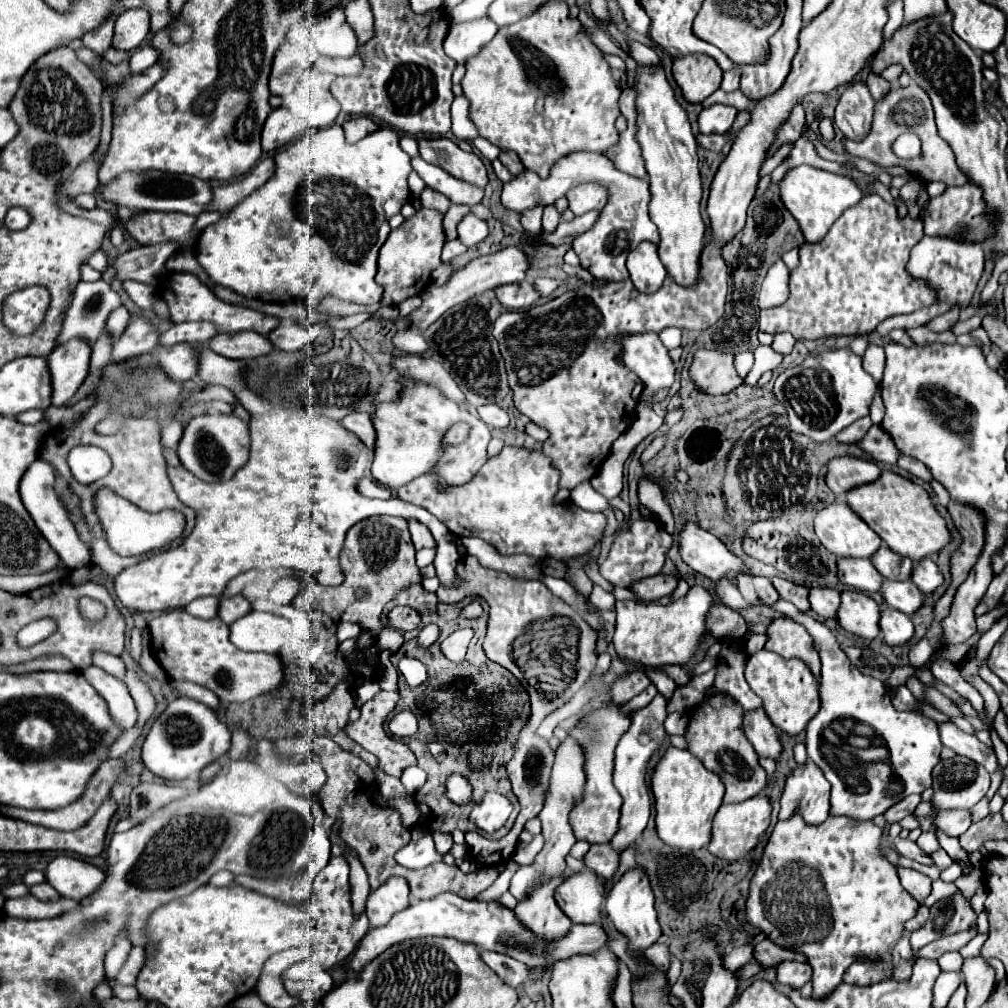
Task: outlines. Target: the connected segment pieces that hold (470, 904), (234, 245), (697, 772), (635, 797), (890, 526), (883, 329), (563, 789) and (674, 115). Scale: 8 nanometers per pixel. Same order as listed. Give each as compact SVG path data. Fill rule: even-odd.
M439 895L431 901L411 901L411 907L407 907L407 911L401 911L399 915L395 915L385 927L379 929L371 929L365 937L363 943L359 943L355 955L345 963L347 969L351 969L353 973L359 973L367 963L371 963L375 957L379 957L383 951L387 951L389 947L409 941L409 939L417 939L417 937L453 937L457 941L465 941L465 943L473 943L479 949L489 949L489 951L499 951L505 955L511 955L523 963L527 963L531 969L547 969L551 971L553 965L557 961L569 959L573 955L587 955L587 953L595 953L597 949L605 947L609 941L607 931L593 923L593 925L573 925L571 931L557 939L557 941L547 941L541 939L539 935L535 935L533 931L529 931L515 915L513 909L501 905L499 901L467 901L461 899L457 895Z
M331 125L327 129L319 129L313 135L305 135L299 141L287 145L285 149L277 151L275 159L275 173L273 177L261 185L259 189L255 189L251 195L247 195L247 199L243 199L241 203L237 203L231 211L227 211L227 215L223 219L219 219L217 223L205 227L205 231L199 235L197 239L197 261L205 267L207 275L221 287L227 287L231 291L235 291L237 295L243 295L247 299L259 299L259 301L267 301L267 303L293 303L293 301L319 301L325 295L339 295L345 301L357 301L357 303L377 303L383 295L383 289L373 281L375 273L377 273L377 253L381 249L381 245L385 243L387 235L389 235L389 219L393 215L399 213L399 209L411 201L411 191L407 187L407 177L413 171L411 167L411 157L405 155L405 151L399 147L399 136L391 127L381 127L379 131L367 135L365 139L361 139L359 143L347 143L345 137L341 135L341 127L339 125Z
M669 747L653 773L651 787L655 795L655 823L659 839L671 847L687 851L707 847L711 841L713 815L721 807L725 795L725 785L721 783L719 775L707 771L703 763L689 751Z
M637 709L631 715L631 725L629 729L623 733L623 737L619 739L619 745L615 749L615 771L613 771L613 783L617 787L617 791L623 797L623 807L621 807L621 821L619 821L619 831L615 835L615 839L611 841L611 845L617 851L627 849L629 845L633 845L641 831L645 829L647 821L649 821L649 809L651 809L651 795L649 795L649 787L647 787L647 765L649 759L663 747L663 741L667 739L667 731L663 727L663 721L667 717L667 711L645 711Z
M883 471L879 483L869 483L867 487L859 487L859 491L851 491L847 503L867 525L873 527L873 531L881 535L889 549L913 561L939 553L953 539L945 517L933 507L929 493L921 485L897 473Z
M925 235L911 251L911 259L907 263L907 273L913 279L927 281L927 285L935 289L937 303L933 303L931 307L923 307L923 309L917 309L907 315L895 315L895 317L883 321L877 329L879 335L887 337L889 331L893 331L893 329L921 327L921 325L929 323L933 317L947 313L951 307L959 307L961 311L967 309L973 299L973 293L977 289L977 283L983 275L983 267L985 267L985 255L983 255L983 249L979 243L959 243L959 241L951 241L947 237L927 237Z
M567 735L565 741L557 749L555 767L551 771L551 783L549 783L549 789L547 789L545 807L539 813L539 819L541 819L541 825L543 825L545 847L537 855L535 863L529 865L529 867L519 867L517 873L511 877L511 883L509 883L511 895L517 897L519 901L527 895L529 887L533 885L533 881L541 873L545 873L545 875L561 875L565 871L565 855L577 843L575 833L573 833L573 829L569 825L569 813L573 811L575 803L583 797L583 785L585 785L585 755L583 755L583 747L573 735Z
M639 69L637 77L637 139L643 147L643 159L647 173L651 177L651 203L649 217L657 225L661 243L659 259L663 261L669 275L681 285L691 287L699 281L701 271L701 251L705 247L705 221L701 217L701 175L699 175L699 157L697 157L697 139L693 137L691 125L687 121L685 109L675 101L673 89L665 79L663 69L659 75Z

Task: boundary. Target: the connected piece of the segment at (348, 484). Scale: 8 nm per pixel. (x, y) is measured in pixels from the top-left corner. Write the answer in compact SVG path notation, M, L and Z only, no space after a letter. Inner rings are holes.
M273 409L263 419L251 419L251 455L249 461L235 473L233 479L223 483L203 483L195 479L185 467L169 467L169 479L175 481L177 497L197 511L197 523L193 533L177 549L153 555L139 565L127 567L115 577L115 591L121 603L133 611L165 611L185 607L197 597L223 595L227 583L249 569L265 567L291 567L301 569L317 577L321 585L339 585L343 571L339 565L339 551L343 547L345 533L359 521L373 515L393 515L401 519L415 519L423 523L439 543L435 557L437 579L445 587L459 587L463 579L455 573L459 553L455 547L457 535L451 533L435 515L427 509L403 503L399 499L379 501L367 499L357 493L357 481L362 479L365 467L371 465L369 449L355 439L349 431L323 415L313 415L305 409Z

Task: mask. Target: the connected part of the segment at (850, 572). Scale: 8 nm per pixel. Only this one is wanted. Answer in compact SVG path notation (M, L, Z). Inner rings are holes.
M839 559L839 579L841 583L863 593L881 591L885 581L869 559Z

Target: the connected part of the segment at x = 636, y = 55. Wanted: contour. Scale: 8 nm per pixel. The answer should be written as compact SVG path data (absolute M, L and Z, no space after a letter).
M629 41L627 45L629 45L631 57L633 57L635 61L647 63L649 67L661 67L661 59L659 59L659 55L657 55L651 47L647 47L647 45L643 45L643 43L637 43L637 41Z

